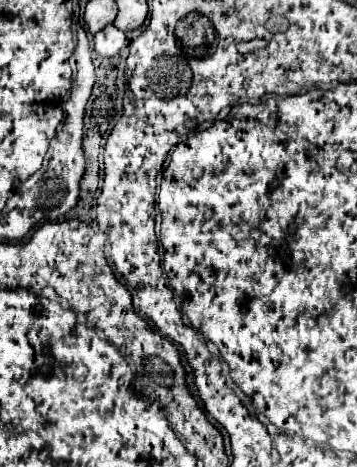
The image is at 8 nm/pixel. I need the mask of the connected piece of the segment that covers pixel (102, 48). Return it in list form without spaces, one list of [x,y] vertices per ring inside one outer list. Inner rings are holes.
[[[108,25],[106,29],[94,35],[94,49],[100,57],[114,57],[120,53],[124,45],[126,45],[126,35],[114,25]]]

